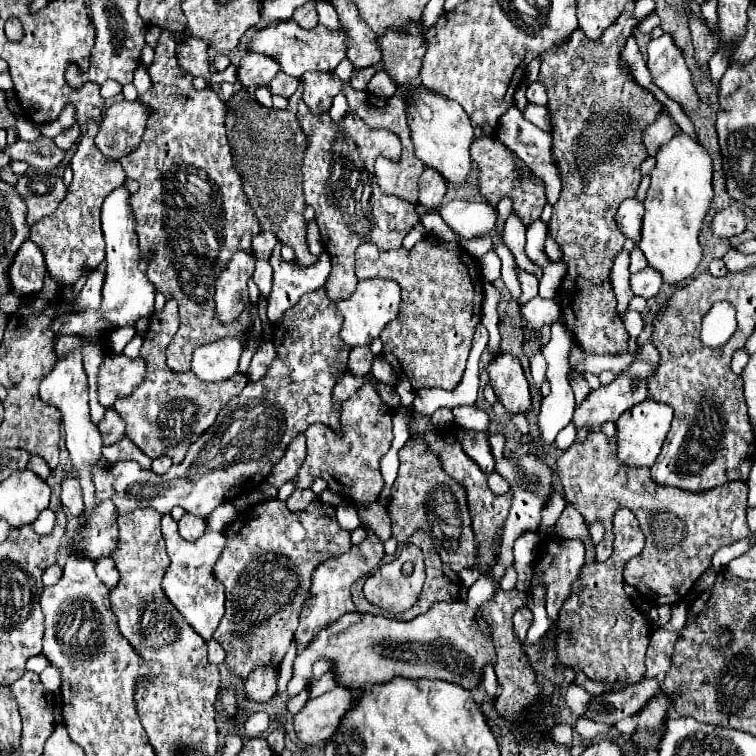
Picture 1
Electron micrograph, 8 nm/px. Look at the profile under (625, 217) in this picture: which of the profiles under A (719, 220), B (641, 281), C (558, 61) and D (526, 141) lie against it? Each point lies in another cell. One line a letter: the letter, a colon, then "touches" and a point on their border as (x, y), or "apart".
A: apart
B: apart
C: touches (616, 213)
D: apart

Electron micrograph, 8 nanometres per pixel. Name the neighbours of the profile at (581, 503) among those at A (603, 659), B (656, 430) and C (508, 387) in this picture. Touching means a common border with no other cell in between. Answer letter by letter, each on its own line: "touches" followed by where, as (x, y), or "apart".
A: touches (641, 529)
B: touches (623, 462)
C: apart

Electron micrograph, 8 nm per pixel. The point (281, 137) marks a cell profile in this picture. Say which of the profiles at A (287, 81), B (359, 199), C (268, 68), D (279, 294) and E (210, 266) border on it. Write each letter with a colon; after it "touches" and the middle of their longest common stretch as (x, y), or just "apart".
A: touches (296, 89)
B: touches (303, 150)
C: touches (244, 86)
D: touches (295, 255)
E: touches (235, 169)

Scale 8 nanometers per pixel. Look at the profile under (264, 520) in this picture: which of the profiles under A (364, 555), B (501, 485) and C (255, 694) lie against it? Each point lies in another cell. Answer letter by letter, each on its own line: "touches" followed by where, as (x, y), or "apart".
A: touches (309, 589)
B: apart
C: touches (260, 667)

